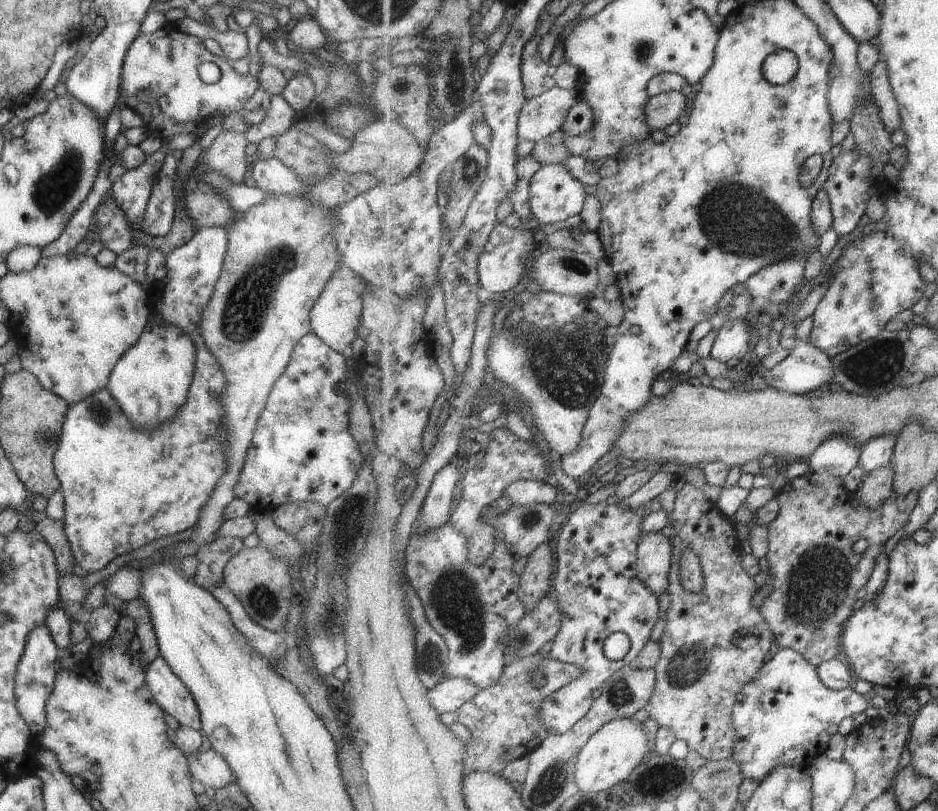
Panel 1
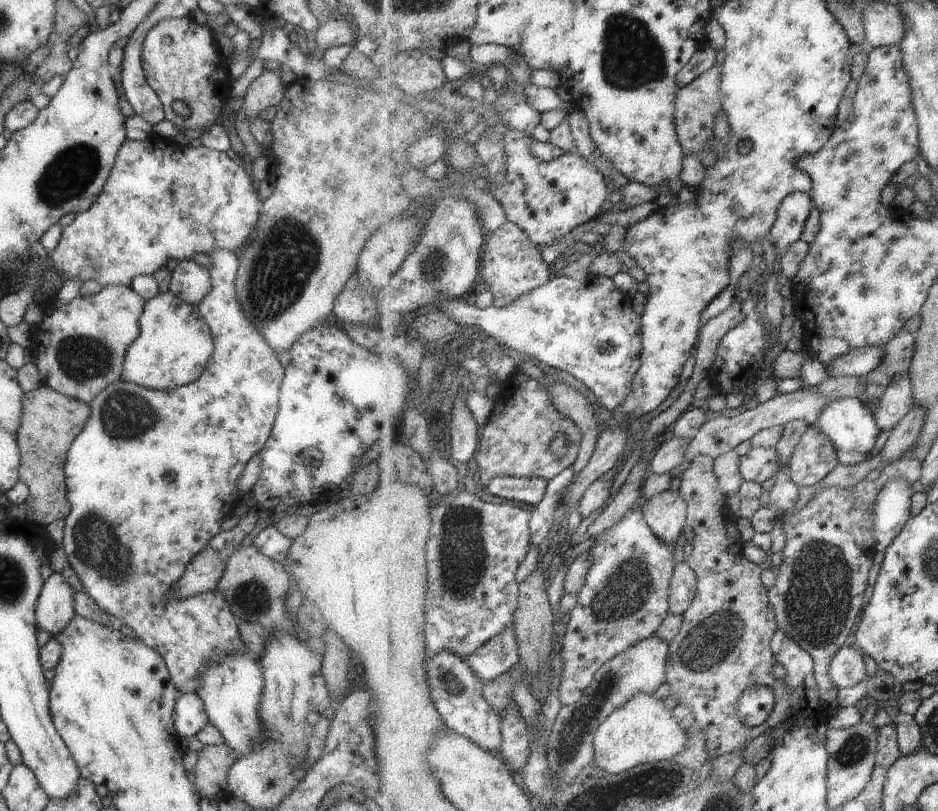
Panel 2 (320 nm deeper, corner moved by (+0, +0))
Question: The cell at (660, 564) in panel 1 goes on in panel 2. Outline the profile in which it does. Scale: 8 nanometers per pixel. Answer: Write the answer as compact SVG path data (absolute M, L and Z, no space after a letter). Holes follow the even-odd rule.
M665 490L647 499L642 499L641 508L649 528L659 540L673 546L683 534L687 522L687 502L680 490Z

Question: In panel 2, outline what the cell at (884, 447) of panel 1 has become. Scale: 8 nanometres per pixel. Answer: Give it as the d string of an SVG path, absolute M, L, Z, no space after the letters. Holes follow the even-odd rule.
M899 374L891 382L874 413L880 432L891 432L914 407L913 386L908 374Z

